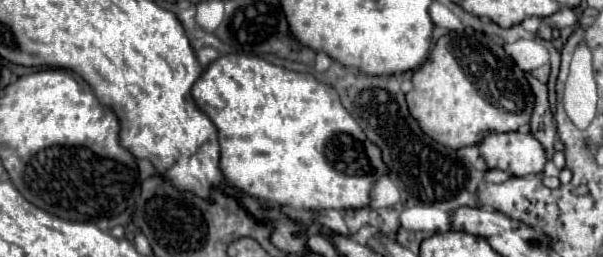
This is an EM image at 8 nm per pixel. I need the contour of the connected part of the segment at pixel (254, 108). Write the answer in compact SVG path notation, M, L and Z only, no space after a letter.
M227 53L217 57L213 63L207 65L207 69L201 73L199 81L195 81L193 89L191 89L191 97L195 101L195 105L199 105L199 109L203 109L203 113L207 113L207 117L211 117L213 125L217 127L217 137L219 137L219 147L221 147L221 157L219 157L219 169L223 173L223 181L233 187L235 191L255 197L261 203L267 205L289 205L293 209L307 209L307 211L315 211L315 209L357 209L357 207L365 207L369 205L369 191L371 185L387 175L387 165L381 159L381 151L363 135L361 127L355 123L355 119L343 109L339 95L335 89L319 83L311 73L295 73L277 65L267 63L261 57L249 57L249 55L235 55L235 53Z

